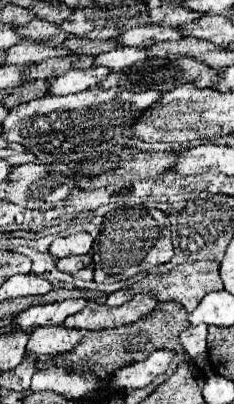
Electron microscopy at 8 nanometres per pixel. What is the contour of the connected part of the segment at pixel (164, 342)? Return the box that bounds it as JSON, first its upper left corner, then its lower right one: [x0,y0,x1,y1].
[37,301,189,377]

